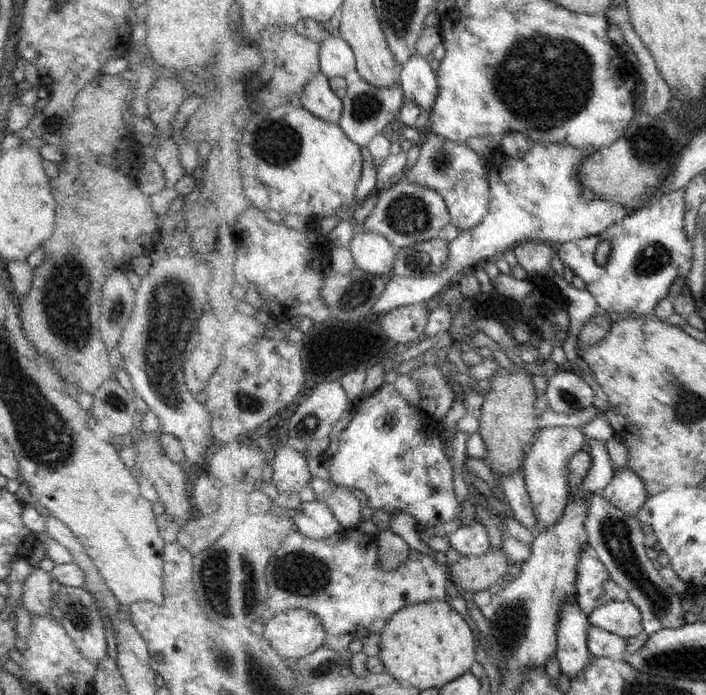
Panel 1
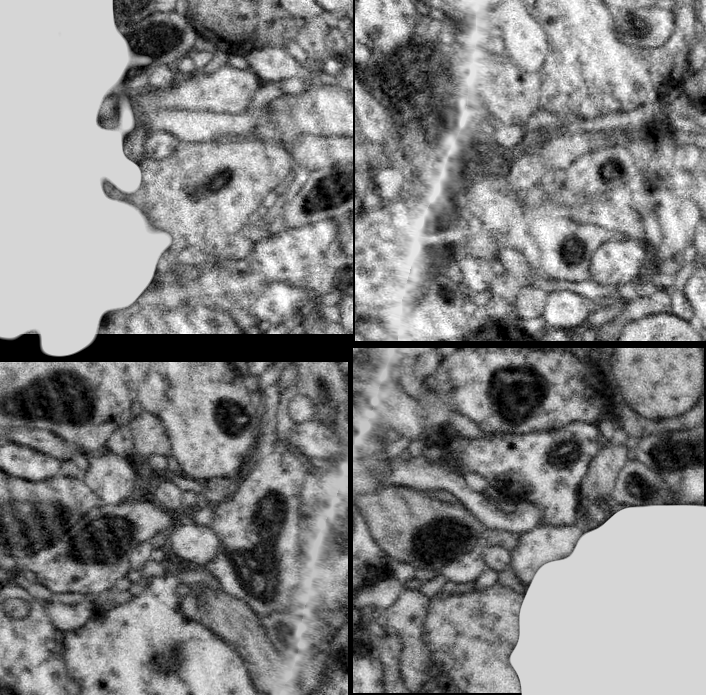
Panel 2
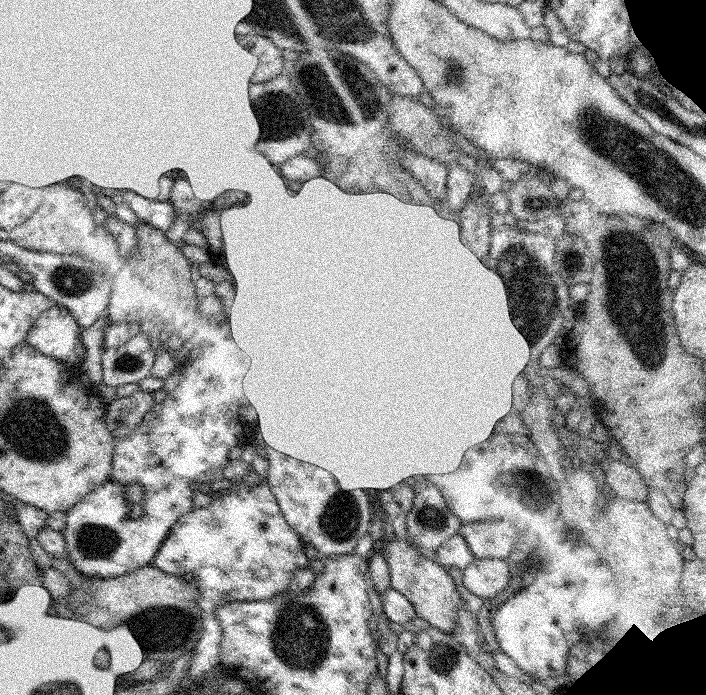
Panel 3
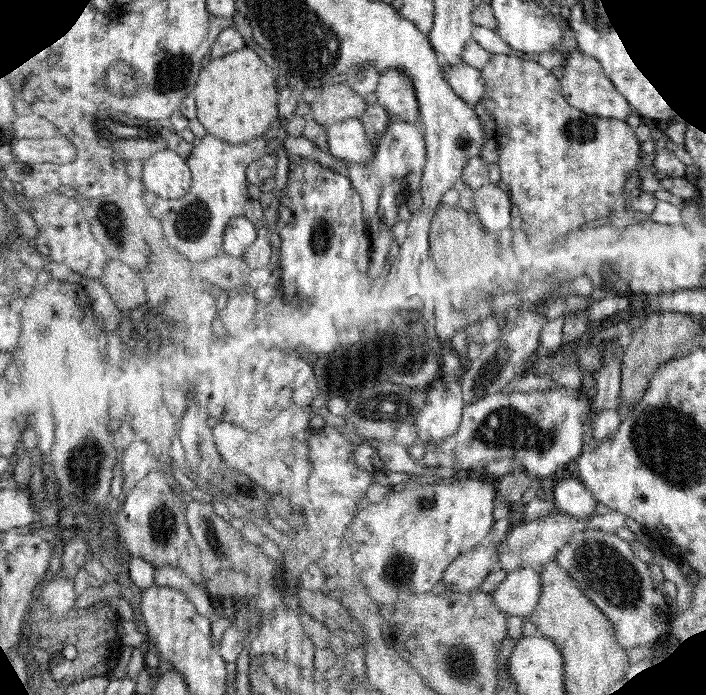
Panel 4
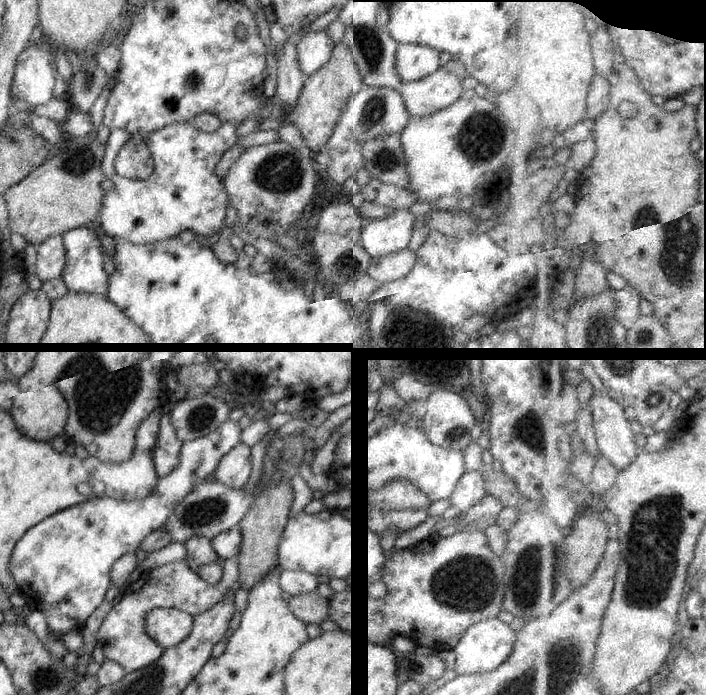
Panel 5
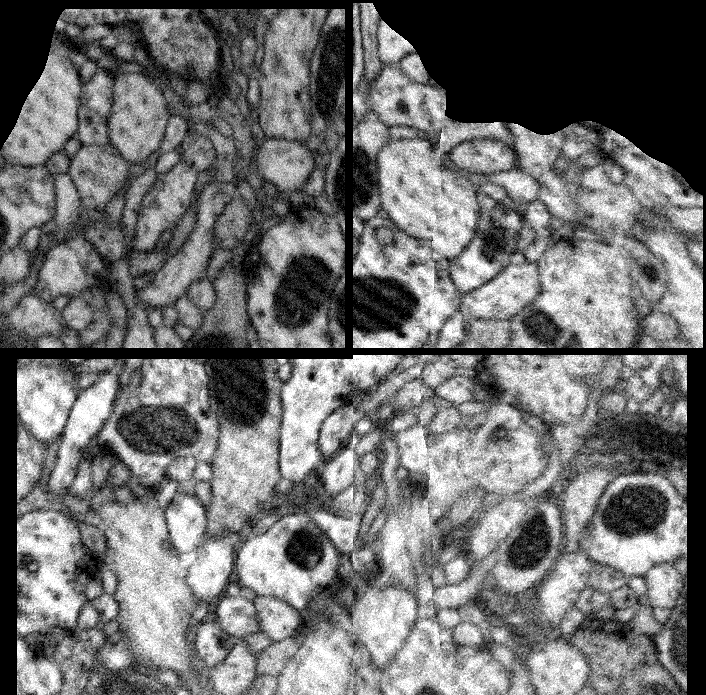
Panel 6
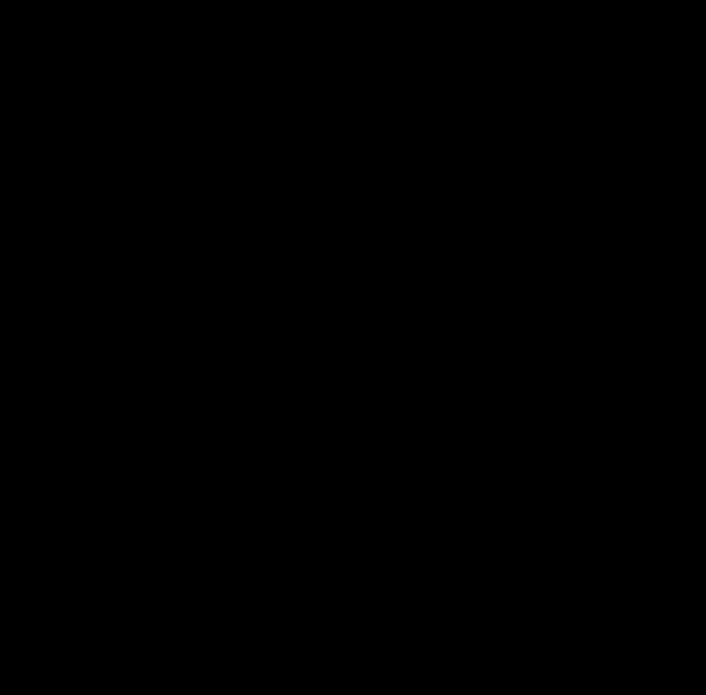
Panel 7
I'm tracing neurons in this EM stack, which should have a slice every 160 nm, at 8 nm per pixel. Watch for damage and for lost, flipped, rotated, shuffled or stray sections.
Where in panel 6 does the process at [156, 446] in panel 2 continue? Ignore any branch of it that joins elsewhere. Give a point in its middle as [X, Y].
[277, 619]

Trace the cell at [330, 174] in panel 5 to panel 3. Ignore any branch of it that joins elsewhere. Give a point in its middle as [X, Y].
[455, 551]

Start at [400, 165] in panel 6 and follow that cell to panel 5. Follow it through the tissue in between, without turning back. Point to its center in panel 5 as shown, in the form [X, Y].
[337, 673]

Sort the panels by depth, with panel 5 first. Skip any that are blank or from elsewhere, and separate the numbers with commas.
5, 3, 1, 4, 2, 6

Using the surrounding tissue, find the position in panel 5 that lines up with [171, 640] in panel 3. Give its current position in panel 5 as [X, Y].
[83, 144]

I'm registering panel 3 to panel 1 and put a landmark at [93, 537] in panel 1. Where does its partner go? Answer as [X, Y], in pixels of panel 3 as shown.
[496, 42]

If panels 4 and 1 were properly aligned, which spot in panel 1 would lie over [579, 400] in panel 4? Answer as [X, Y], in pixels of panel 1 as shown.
[488, 183]

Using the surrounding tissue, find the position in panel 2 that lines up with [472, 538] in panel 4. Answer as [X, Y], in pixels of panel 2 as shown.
[171, 447]

